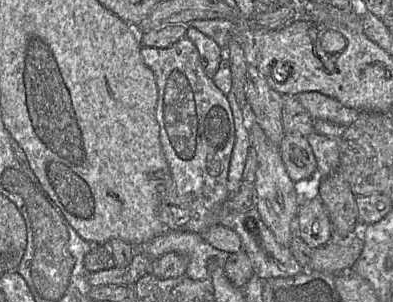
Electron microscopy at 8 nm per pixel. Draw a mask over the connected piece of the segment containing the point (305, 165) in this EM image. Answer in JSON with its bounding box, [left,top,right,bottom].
[278,134,317,182]

